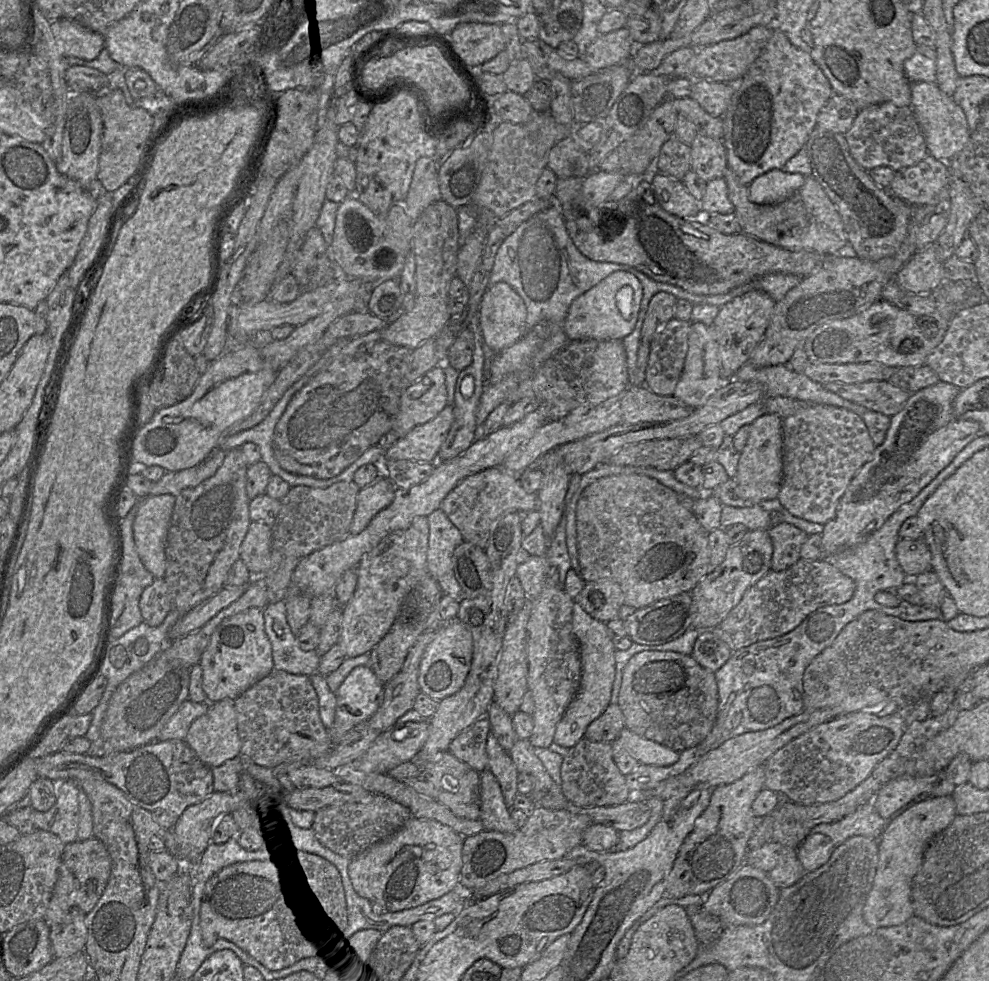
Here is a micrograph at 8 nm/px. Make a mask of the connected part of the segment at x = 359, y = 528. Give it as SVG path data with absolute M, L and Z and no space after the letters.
M379 477L372 484L361 488L357 496L357 506L350 527L351 534L362 532L371 520L395 497L396 486L385 477Z

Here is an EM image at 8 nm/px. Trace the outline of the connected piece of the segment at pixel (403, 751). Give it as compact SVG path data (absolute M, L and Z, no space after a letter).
M428 720L396 723L381 732L353 766L366 773L386 774L402 763L414 761L428 734Z

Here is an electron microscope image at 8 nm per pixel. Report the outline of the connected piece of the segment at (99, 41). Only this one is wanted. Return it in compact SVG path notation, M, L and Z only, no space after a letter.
M70 19L54 20L51 22L51 30L63 56L93 60L105 47L102 34Z

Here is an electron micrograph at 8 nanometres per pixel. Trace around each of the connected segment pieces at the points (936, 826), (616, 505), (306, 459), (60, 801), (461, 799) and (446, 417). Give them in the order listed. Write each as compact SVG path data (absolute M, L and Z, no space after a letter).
M929 796L897 812L878 838L876 874L863 909L865 922L872 927L890 927L904 923L912 915L912 881L921 867L929 841L948 827L957 815L952 796Z
M640 474L607 476L594 481L583 491L577 504L577 541L580 571L585 582L609 579L617 582L624 593L624 605L638 610L663 598L668 598L682 592L690 591L711 569L709 531L698 521L691 506L685 506L673 489L659 480Z
M377 341L366 353L357 353L348 363L333 361L297 391L276 424L273 449L279 465L293 474L328 479L339 475L368 448L379 443L393 428L400 399L408 387L405 374L412 350Z
M74 780L56 783L55 804L46 812L32 810L35 828L55 834L65 845L93 838L92 805L88 796Z
M450 752L435 755L424 764L419 764L422 772L437 790L436 800L448 807L453 814L465 819L478 819L480 815L481 773Z
M447 404L433 419L414 427L384 450L389 460L436 462L454 420L453 405Z

